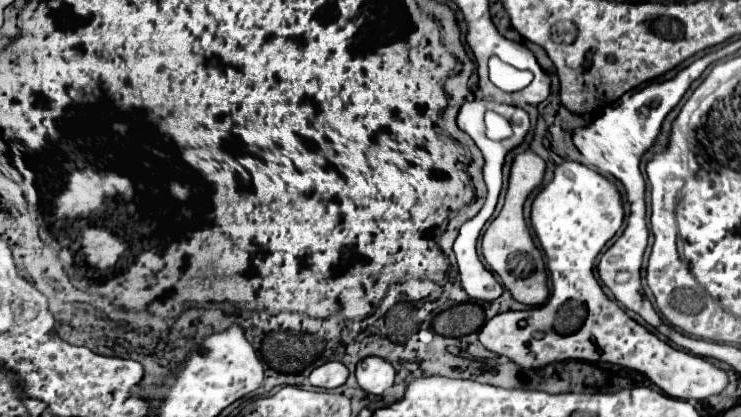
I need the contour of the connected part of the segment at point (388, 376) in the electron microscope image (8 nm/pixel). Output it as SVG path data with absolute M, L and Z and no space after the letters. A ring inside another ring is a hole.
M368 356L356 364L358 384L370 394L382 394L394 384L394 368L388 360L378 356Z

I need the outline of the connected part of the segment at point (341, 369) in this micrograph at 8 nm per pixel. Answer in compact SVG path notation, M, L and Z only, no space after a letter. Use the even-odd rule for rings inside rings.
M326 362L312 370L310 384L332 390L332 388L342 386L346 382L346 378L348 378L348 368L342 362Z

